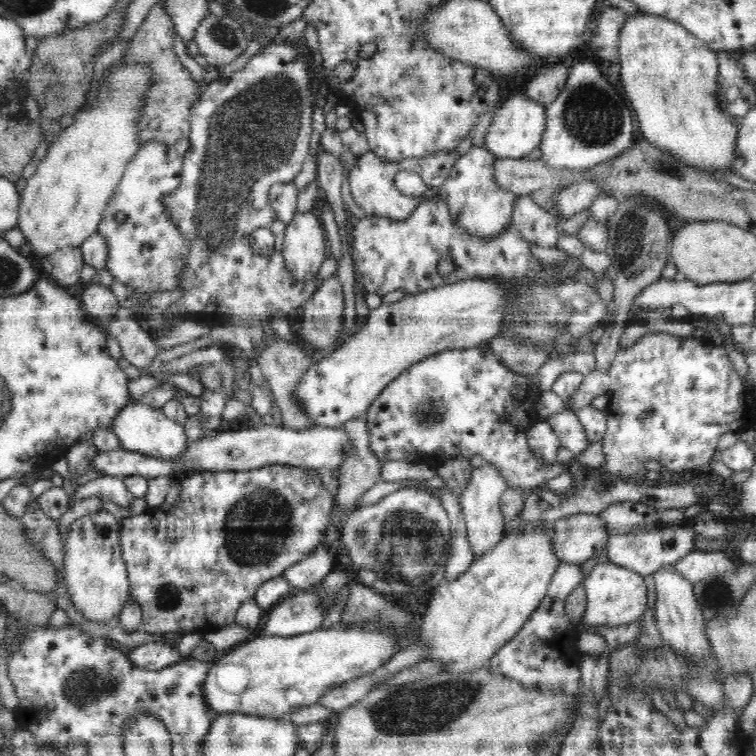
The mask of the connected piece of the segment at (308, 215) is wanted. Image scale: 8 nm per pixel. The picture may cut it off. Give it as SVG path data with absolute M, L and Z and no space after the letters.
M296 211L294 216L287 222L285 226L284 241L282 255L286 261L286 267L292 271L294 281L303 283L308 280L317 280L316 275L318 269L326 258L326 239L324 237L324 229L318 220L318 216L312 212L300 213Z

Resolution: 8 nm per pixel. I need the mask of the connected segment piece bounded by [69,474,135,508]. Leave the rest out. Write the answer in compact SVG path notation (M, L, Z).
M100 475L94 480L86 482L86 484L78 485L72 497L69 500L69 508L72 508L76 502L88 498L88 496L96 496L101 498L108 498L110 502L120 506L130 506L134 502L134 495L130 494L126 483L122 477L114 477L108 475Z

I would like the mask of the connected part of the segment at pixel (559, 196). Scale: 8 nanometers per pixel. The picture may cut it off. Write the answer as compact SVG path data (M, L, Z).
M591 178L580 180L576 184L572 184L570 188L561 190L560 193L550 194L550 198L561 211L564 219L577 215L586 207L590 208L592 202L601 196L599 182L591 180Z

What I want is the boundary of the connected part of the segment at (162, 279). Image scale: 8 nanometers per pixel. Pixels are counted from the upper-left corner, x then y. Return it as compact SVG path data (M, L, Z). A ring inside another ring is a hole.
M146 141L139 146L136 154L128 161L123 178L108 202L101 223L97 230L104 235L108 243L108 258L106 268L114 280L131 286L141 295L143 306L150 305L148 292L174 290L181 281L185 258L187 257L188 241L180 234L178 227L170 222L165 211L163 198L178 190L182 182L183 157L176 151L174 145L166 145L160 141Z

